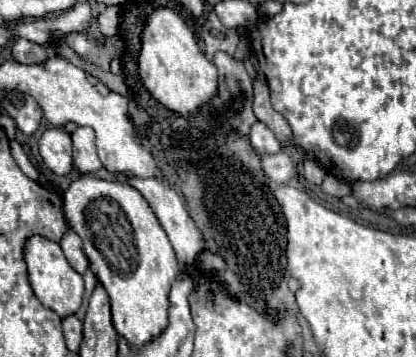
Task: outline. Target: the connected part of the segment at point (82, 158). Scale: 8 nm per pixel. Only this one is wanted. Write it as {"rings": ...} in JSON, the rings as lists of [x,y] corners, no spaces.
{"rings":[[[78,127],[72,135],[74,141],[74,169],[78,173],[96,173],[102,163],[94,149],[94,131]]]}

